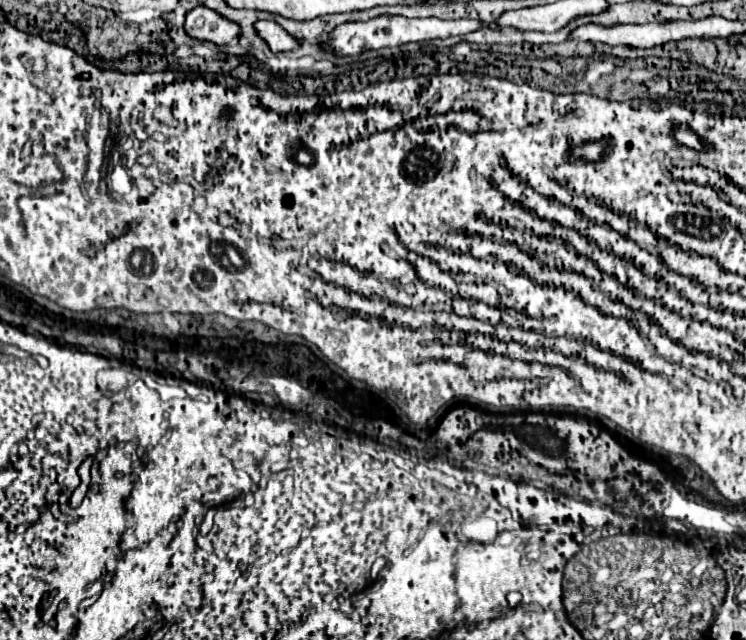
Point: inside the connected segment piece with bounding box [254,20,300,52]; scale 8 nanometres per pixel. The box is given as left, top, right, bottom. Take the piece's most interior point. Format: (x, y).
(280, 41)

